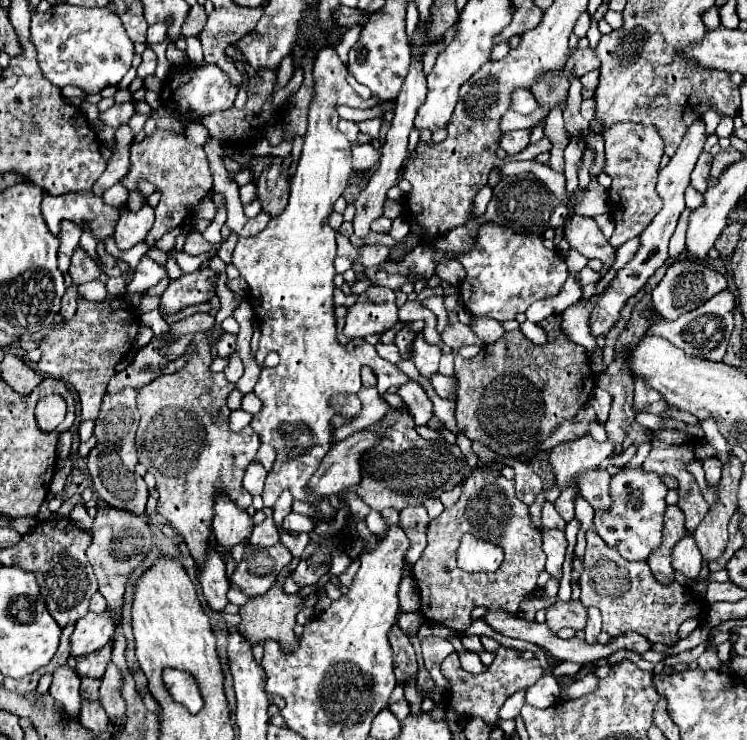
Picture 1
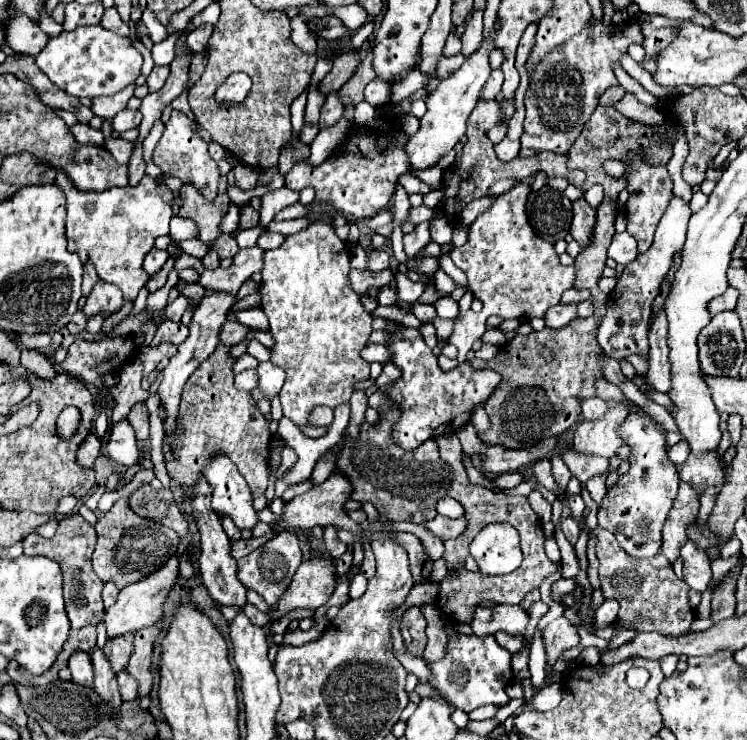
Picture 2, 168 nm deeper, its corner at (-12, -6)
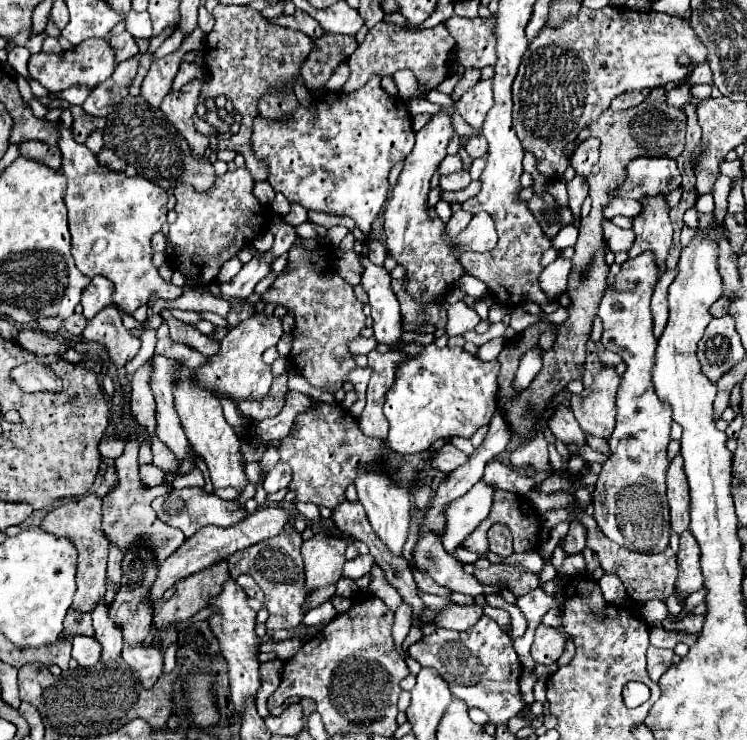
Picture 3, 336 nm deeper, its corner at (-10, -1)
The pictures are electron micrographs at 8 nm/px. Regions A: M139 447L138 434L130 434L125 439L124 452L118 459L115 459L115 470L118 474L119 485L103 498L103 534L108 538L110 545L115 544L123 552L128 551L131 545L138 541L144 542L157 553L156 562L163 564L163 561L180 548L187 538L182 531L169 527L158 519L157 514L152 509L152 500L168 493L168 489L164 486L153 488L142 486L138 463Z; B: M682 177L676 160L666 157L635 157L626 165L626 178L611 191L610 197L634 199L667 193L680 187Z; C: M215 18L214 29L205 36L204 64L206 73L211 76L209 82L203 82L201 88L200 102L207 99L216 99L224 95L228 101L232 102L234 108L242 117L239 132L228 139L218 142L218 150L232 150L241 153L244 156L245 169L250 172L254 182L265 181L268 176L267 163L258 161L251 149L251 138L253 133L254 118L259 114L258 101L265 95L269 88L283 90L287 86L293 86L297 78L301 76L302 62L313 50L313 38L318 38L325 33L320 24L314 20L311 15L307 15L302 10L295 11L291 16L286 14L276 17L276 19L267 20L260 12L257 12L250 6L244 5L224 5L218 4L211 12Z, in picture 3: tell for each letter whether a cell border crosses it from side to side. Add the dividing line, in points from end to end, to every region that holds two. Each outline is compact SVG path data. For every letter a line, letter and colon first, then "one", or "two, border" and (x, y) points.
A: one
B: one
C: two, border (269, 20), (275, 24), (301, 30), (312, 38)

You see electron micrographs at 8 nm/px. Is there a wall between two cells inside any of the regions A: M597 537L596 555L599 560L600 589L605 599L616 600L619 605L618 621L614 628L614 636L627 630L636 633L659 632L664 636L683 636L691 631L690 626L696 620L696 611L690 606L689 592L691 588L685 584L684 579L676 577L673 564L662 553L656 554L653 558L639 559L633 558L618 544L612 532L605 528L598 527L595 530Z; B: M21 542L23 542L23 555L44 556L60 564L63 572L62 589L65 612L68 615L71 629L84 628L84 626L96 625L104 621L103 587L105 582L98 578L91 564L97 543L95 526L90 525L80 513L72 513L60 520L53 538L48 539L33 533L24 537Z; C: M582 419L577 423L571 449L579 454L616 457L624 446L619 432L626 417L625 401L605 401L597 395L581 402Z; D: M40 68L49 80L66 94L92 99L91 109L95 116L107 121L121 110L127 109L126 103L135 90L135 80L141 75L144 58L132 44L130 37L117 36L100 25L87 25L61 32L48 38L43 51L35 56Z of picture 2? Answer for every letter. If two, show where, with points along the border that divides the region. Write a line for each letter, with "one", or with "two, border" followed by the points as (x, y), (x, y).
A: one
B: one
C: two, border (607, 401), (608, 410), (603, 415), (590, 421), (582, 418)
D: two, border (133, 83), (115, 93), (99, 95), (92, 99)

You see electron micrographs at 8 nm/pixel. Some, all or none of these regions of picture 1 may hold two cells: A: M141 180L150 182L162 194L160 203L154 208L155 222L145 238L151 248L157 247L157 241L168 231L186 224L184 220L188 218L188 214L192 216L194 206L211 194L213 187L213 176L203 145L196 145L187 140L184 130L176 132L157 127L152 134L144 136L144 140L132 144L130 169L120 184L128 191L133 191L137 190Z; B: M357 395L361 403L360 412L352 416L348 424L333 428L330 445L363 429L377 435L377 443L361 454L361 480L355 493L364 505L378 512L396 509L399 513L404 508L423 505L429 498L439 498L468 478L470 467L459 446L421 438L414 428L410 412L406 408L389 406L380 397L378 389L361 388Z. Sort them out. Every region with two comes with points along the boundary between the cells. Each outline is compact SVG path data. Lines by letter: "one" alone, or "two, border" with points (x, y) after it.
A: one
B: two, border (391, 407), (378, 420), (367, 429)

